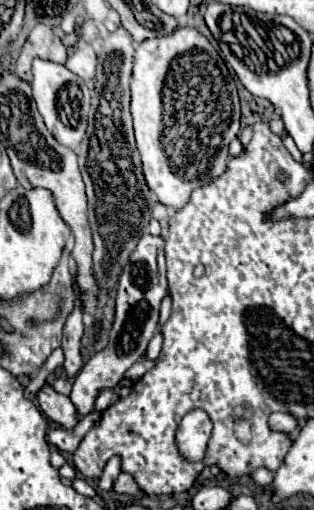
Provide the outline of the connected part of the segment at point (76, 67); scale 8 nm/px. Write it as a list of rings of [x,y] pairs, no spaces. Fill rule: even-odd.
[[[87,42],[77,44],[77,48],[69,54],[65,66],[73,74],[77,74],[81,80],[95,78],[95,52],[93,52],[91,44],[87,44]]]

